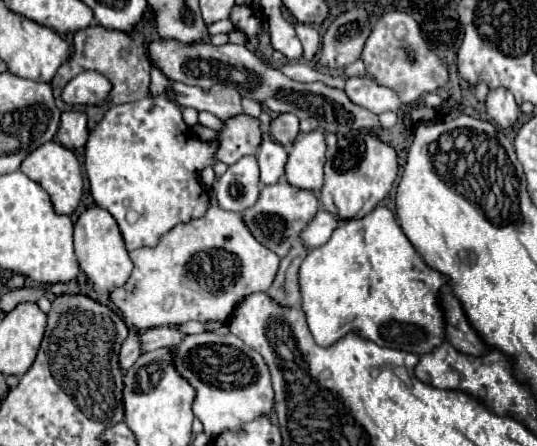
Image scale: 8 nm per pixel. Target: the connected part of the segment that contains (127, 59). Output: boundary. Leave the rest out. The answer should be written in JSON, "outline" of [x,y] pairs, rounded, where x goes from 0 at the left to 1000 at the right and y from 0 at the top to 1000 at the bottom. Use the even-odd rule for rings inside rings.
{"outline":[[[166,56],[158,65],[147,65],[136,83],[136,128],[128,132],[128,141],[117,141],[106,159],[106,168],[99,173],[99,213],[106,226],[106,240],[114,249],[128,249],[121,226],[114,222],[114,204],[125,191],[125,182],[132,182],[136,173],[143,173],[151,159],[181,159],[188,168],[196,168],[207,186],[207,204],[203,204],[203,235],[158,235],[158,253],[166,258],[166,285],[177,285],[196,249],[207,235],[222,235],[222,231],[236,231],[236,226],[255,226],[277,213],[277,159],[281,159],[281,137],[274,128],[274,105],[270,105],[270,87],[263,74],[229,74],[229,70],[214,70],[214,65],[196,65],[188,56]]]}

